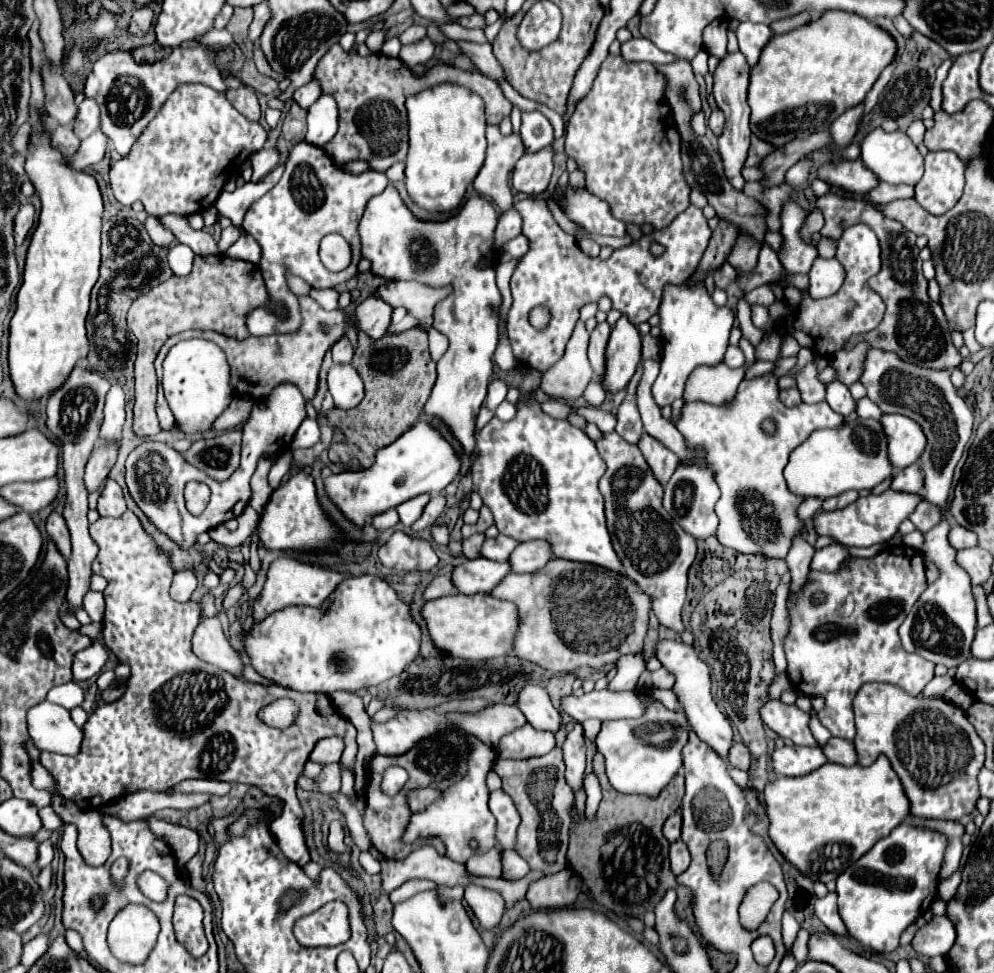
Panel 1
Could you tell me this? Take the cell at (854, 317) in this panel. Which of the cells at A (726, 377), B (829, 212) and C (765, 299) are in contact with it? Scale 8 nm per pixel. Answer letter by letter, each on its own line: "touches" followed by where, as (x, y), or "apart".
A: apart
B: touches (869, 278)
C: apart

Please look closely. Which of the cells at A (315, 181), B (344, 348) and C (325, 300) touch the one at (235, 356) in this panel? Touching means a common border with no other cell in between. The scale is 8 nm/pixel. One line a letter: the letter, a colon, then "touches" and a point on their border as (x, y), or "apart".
A: touches (285, 333)
B: touches (336, 341)
C: touches (321, 306)

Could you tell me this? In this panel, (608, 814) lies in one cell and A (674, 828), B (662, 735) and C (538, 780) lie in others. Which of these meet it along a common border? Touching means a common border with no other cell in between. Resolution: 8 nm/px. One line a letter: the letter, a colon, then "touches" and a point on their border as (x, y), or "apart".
A: touches (664, 823)
B: touches (631, 794)
C: touches (567, 850)

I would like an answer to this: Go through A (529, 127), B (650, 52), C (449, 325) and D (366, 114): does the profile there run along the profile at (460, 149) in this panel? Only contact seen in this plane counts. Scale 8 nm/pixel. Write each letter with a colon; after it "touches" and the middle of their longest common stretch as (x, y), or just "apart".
A: apart
B: apart
C: touches (458, 208)
D: touches (433, 86)

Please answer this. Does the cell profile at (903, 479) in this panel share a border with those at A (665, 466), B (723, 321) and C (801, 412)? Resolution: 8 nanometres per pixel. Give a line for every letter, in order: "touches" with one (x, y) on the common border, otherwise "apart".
A: apart
B: apart
C: apart

